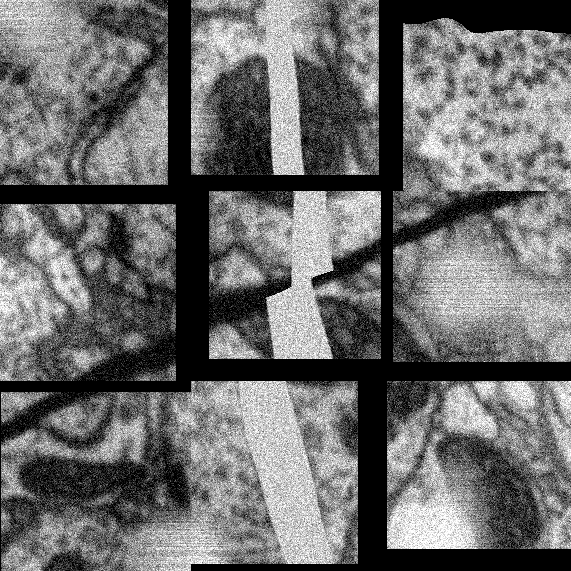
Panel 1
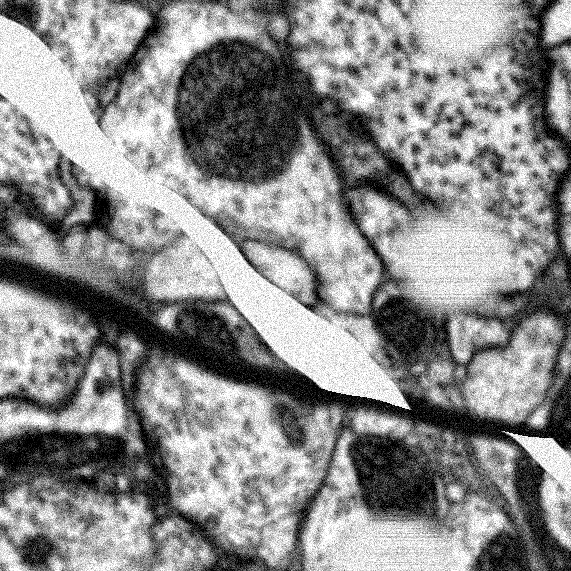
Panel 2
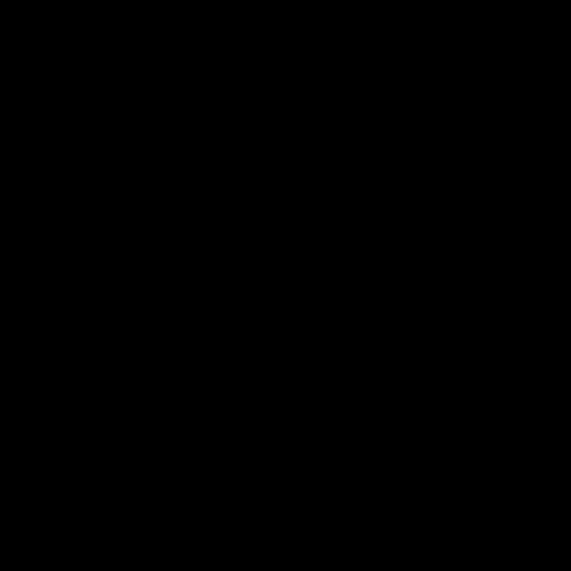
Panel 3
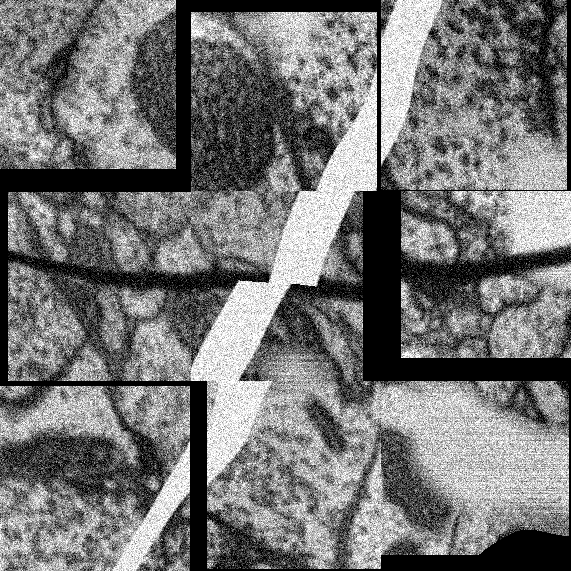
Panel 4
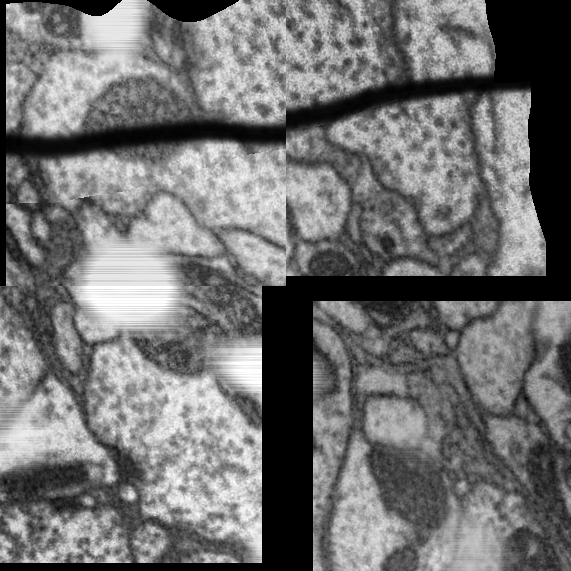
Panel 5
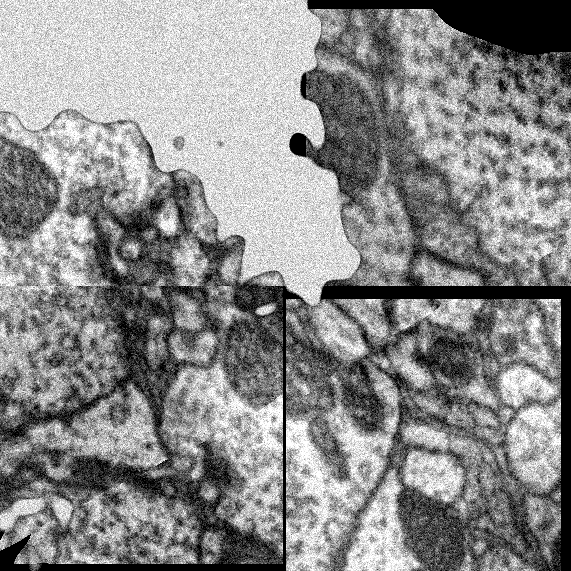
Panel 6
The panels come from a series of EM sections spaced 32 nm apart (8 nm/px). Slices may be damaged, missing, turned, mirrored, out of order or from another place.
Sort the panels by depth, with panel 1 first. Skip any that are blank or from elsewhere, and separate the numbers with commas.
1, 2, 4, 5, 6

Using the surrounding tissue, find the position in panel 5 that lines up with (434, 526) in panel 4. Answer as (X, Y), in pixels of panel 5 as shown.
(435, 534)

